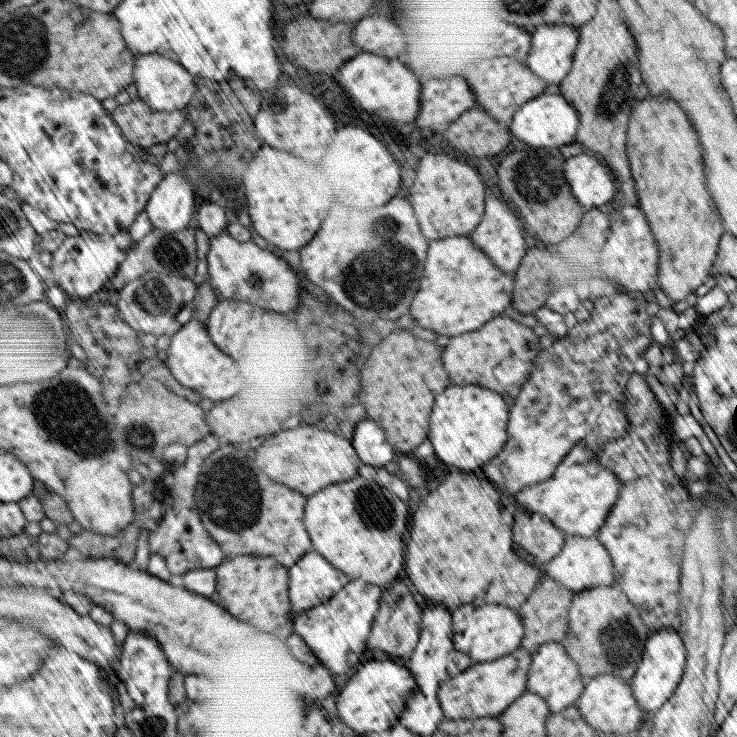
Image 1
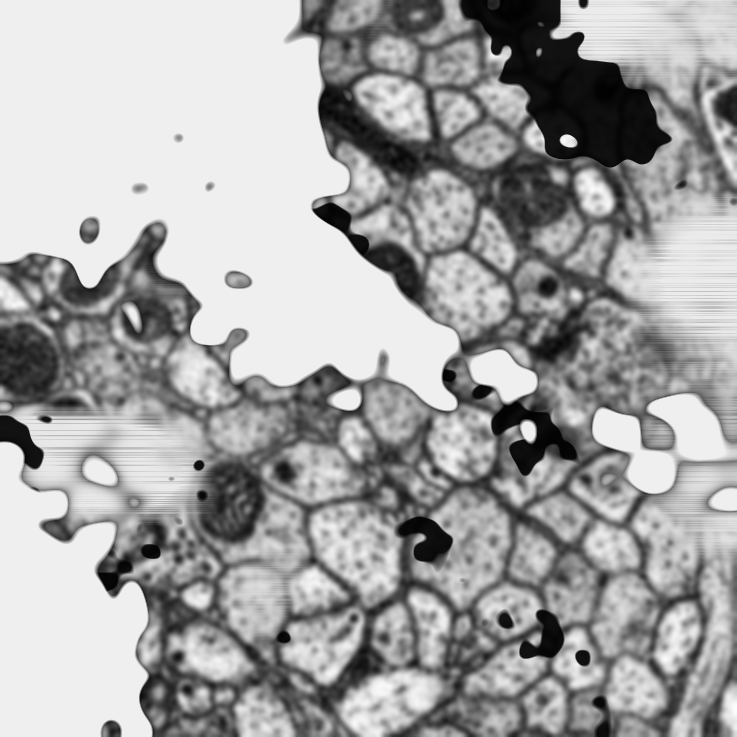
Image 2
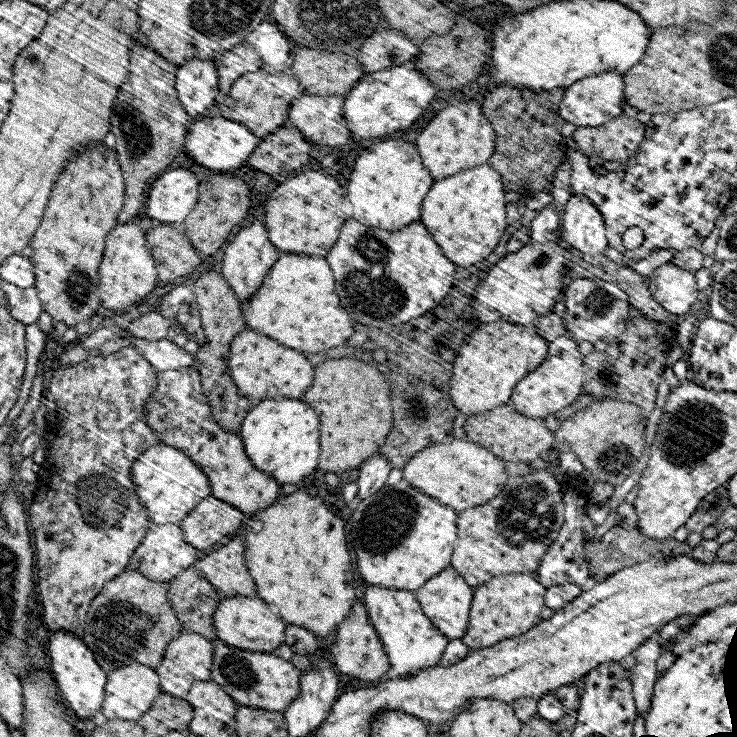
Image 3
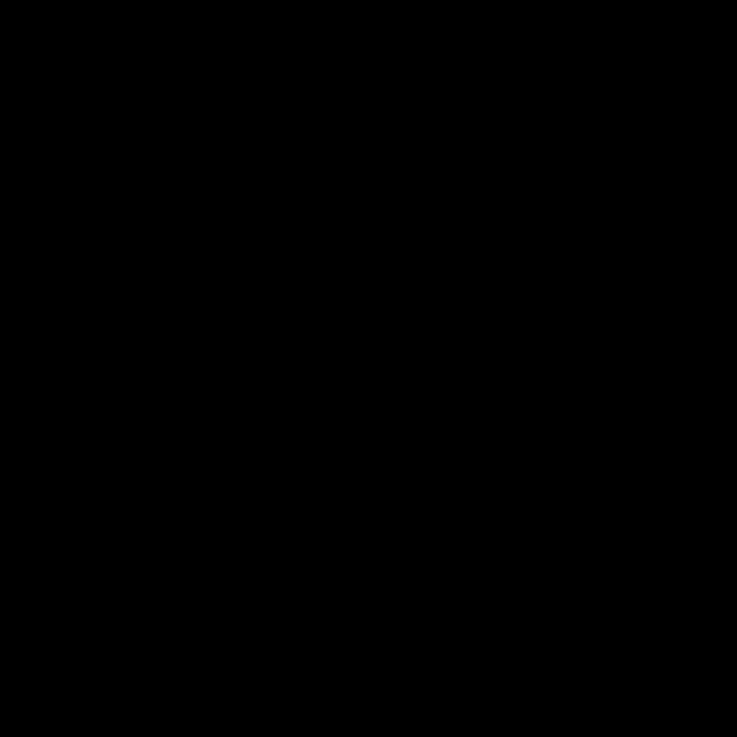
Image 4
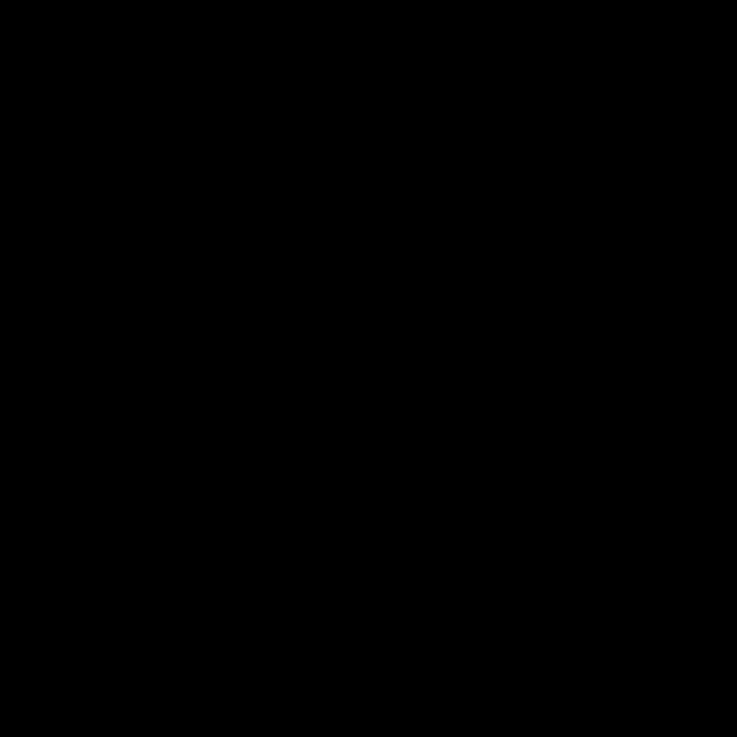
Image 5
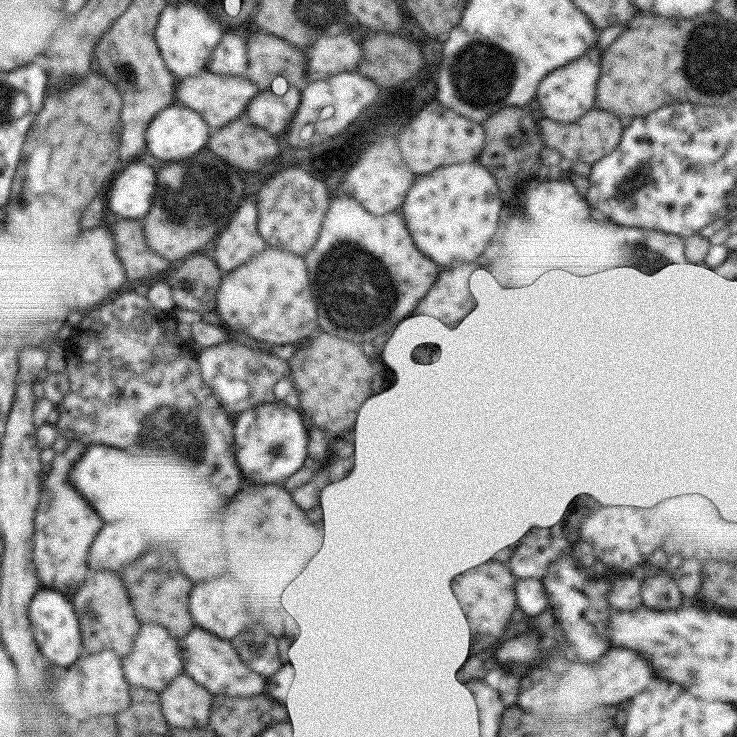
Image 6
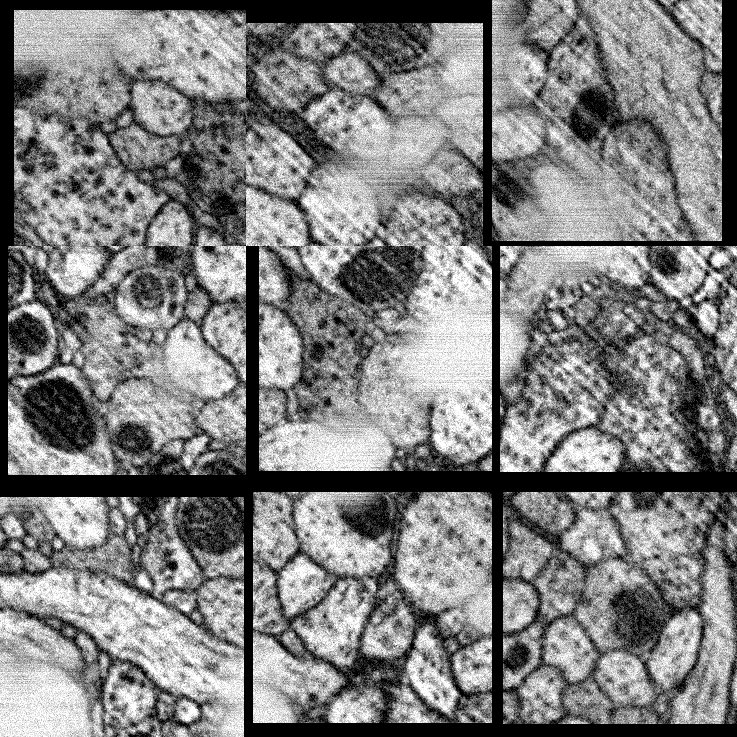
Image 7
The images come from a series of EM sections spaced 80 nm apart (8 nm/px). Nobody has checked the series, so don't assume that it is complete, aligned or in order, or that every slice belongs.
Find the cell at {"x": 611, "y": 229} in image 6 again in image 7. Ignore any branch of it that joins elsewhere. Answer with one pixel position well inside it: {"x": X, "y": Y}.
{"x": 77, "y": 263}

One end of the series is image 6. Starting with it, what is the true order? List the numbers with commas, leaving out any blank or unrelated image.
6, 2, 1, 7, 3

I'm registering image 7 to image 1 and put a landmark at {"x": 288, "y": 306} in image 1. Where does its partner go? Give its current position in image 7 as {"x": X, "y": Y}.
{"x": 291, "y": 300}

